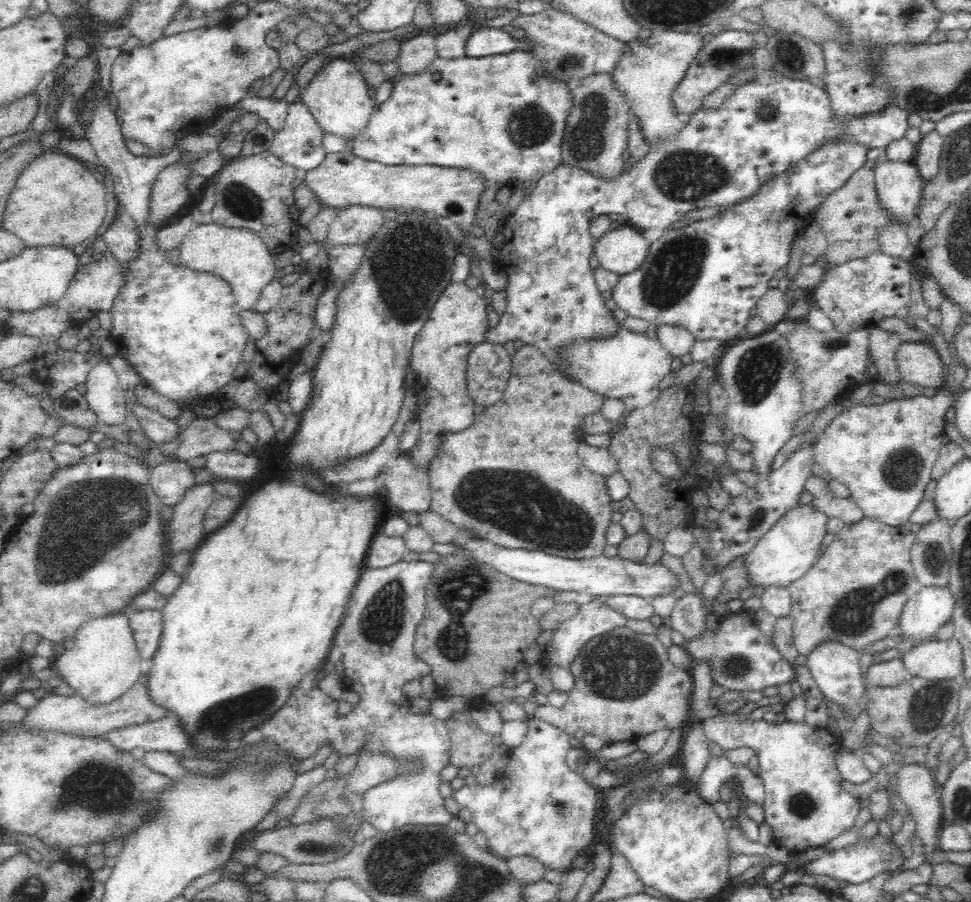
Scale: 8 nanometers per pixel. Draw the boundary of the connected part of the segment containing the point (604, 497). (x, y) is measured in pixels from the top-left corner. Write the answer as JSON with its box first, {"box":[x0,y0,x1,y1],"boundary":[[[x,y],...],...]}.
{"box":[427,344,612,558],"boundary":[[[525,344],[511,356],[511,371],[508,384],[503,390],[502,398],[490,406],[486,406],[484,412],[474,418],[474,422],[468,428],[457,433],[446,433],[443,441],[437,448],[436,456],[429,462],[427,473],[431,486],[431,501],[429,510],[437,512],[440,516],[455,524],[459,529],[467,528],[473,530],[480,539],[486,539],[504,548],[516,548],[542,551],[546,554],[558,555],[562,558],[596,558],[604,552],[606,546],[605,532],[610,526],[612,499],[607,491],[604,476],[590,472],[577,453],[577,443],[580,440],[580,428],[586,416],[601,413],[603,397],[576,381],[562,375],[560,370],[553,367],[539,348],[534,345]]]}

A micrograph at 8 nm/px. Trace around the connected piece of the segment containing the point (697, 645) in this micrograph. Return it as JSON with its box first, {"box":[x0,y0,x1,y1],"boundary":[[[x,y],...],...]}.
{"box":[686,609,796,691],"boundary":[[[742,609],[732,616],[726,615],[720,620],[718,630],[706,629],[702,638],[692,638],[686,642],[686,651],[694,663],[708,661],[712,681],[725,691],[762,691],[768,687],[778,687],[780,684],[796,679],[792,664],[786,661],[775,648],[770,639],[760,634],[756,621],[751,616],[743,616]]]}

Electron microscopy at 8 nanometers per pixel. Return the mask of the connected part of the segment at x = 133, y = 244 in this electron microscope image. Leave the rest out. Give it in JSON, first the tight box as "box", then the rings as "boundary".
{"box":[103,218,139,265],"boundary":[[[121,218],[114,220],[103,234],[109,251],[127,265],[139,253],[139,234],[135,228],[126,228]]]}

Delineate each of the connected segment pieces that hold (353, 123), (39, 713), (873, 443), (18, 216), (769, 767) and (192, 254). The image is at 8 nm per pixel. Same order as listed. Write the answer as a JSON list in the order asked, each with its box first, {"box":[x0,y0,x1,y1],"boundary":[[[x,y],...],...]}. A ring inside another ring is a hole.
[{"box":[298,56,376,141],"boundary":[[[345,56],[331,58],[316,72],[306,88],[300,91],[298,100],[303,102],[314,116],[323,133],[334,134],[353,141],[366,128],[370,115],[376,107],[372,91],[363,74]]]},{"box":[24,668,168,738],"boundary":[[[145,668],[143,676],[135,683],[130,690],[122,694],[121,698],[113,702],[98,706],[90,705],[88,701],[74,694],[73,696],[60,696],[50,694],[38,701],[38,704],[31,708],[24,719],[27,730],[51,730],[52,732],[62,732],[64,734],[79,734],[86,738],[90,736],[103,737],[111,730],[121,729],[127,726],[154,722],[168,714],[166,707],[160,707],[150,701],[150,691],[148,691],[148,674]]]},{"box":[814,386,954,526],"boundary":[[[942,386],[933,397],[924,395],[912,398],[890,399],[883,404],[870,406],[850,405],[828,424],[826,430],[815,440],[814,458],[831,479],[850,489],[852,499],[863,513],[872,520],[888,526],[900,526],[908,522],[910,515],[924,498],[924,490],[931,480],[931,472],[939,455],[940,447],[948,442],[944,427],[946,410],[954,406],[953,388]]]},{"box":[3,150,107,250],"boundary":[[[45,150],[34,158],[20,174],[10,193],[3,216],[3,229],[22,239],[23,248],[30,246],[65,246],[73,250],[80,242],[90,241],[102,226],[107,213],[105,186],[90,172],[88,165],[77,158],[56,151]]]},{"box":[700,715,860,855],"boundary":[[[714,715],[700,723],[707,739],[718,744],[724,751],[746,746],[758,756],[760,768],[757,776],[762,779],[765,788],[764,822],[772,829],[775,846],[786,847],[797,855],[809,848],[824,848],[830,840],[852,828],[860,805],[856,798],[841,787],[843,778],[836,767],[836,754],[842,747],[841,739],[828,728],[808,726],[804,721],[795,723],[785,720],[776,724],[764,719],[734,719],[726,715]]]},{"box":[179,220,279,310],"boundary":[[[206,220],[192,228],[179,244],[180,264],[186,269],[208,272],[226,280],[241,310],[251,310],[262,289],[279,275],[274,255],[262,241],[262,237],[247,228],[220,226]]]}]

